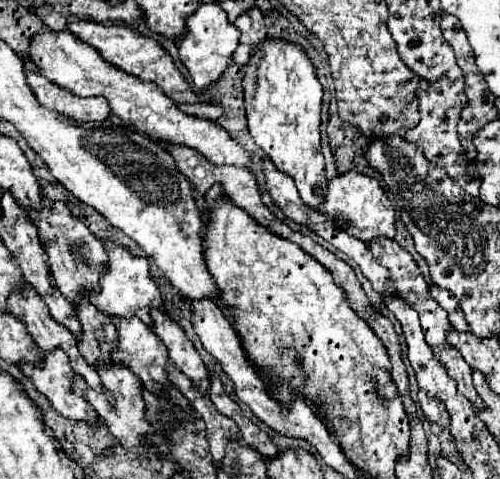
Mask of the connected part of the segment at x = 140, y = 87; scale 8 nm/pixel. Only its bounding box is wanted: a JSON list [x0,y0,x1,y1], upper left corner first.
[30,30,252,168]

